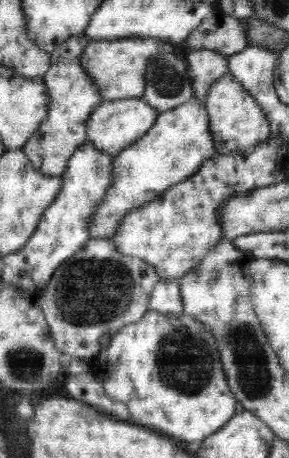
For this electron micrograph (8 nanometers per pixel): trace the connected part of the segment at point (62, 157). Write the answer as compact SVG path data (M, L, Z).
M84 34L72 36L63 41L51 53L52 67L49 67L42 77L48 88L48 96L50 96L48 115L40 123L40 127L36 129L33 137L22 147L22 150L32 162L32 166L44 175L61 176L66 171L72 153L88 141L86 121L88 121L90 113L104 102L94 80L88 76L86 68L80 62L80 55L84 53L84 47L90 42L90 38Z

